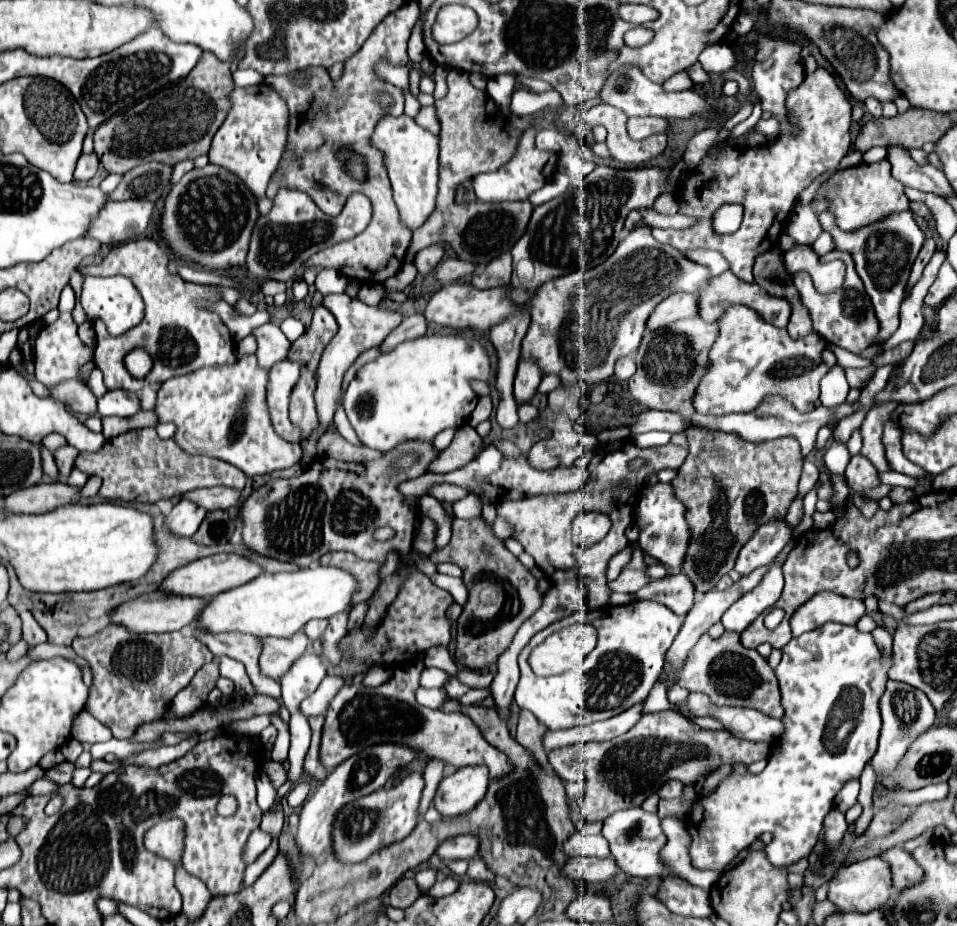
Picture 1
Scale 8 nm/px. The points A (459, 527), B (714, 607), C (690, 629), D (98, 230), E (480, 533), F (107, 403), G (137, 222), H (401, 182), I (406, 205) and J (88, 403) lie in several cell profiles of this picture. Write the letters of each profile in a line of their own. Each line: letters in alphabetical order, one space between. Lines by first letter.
A E
B C
D G
F
H I
J

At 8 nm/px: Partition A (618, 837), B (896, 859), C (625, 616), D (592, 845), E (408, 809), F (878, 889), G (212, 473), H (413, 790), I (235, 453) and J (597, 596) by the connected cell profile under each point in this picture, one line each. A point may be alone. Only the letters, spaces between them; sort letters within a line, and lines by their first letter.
A
B
C
D
E H
F
G
I
J

